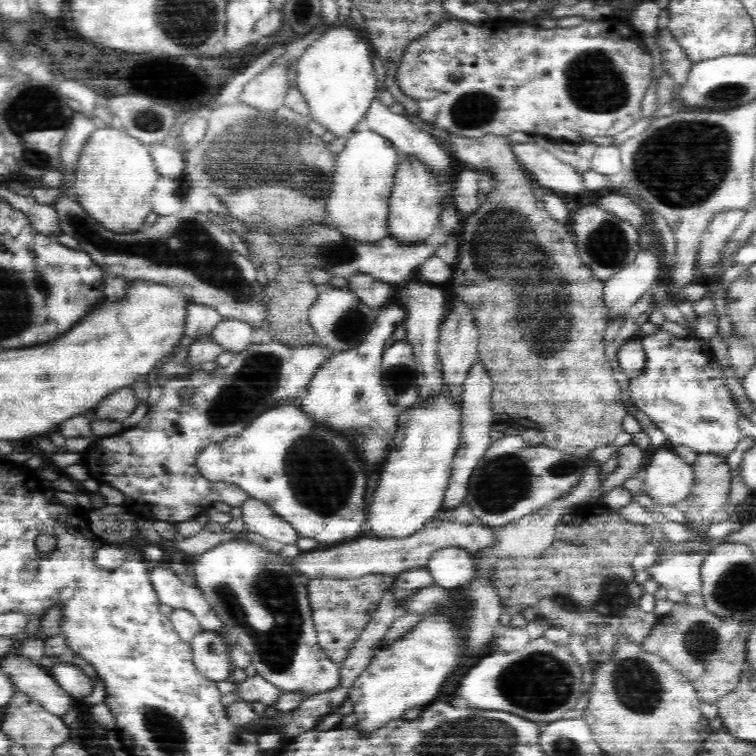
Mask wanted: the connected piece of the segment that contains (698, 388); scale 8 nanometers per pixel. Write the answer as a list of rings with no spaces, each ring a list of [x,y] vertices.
[[[658,331],[641,338],[646,355],[646,368],[642,376],[629,380],[631,401],[634,410],[644,412],[658,429],[664,432],[667,443],[673,447],[686,446],[693,449],[698,455],[714,453],[726,455],[732,453],[738,443],[743,440],[738,426],[741,412],[731,396],[731,391],[725,382],[719,362],[706,355],[700,348],[700,341],[694,337],[676,337],[668,331]]]

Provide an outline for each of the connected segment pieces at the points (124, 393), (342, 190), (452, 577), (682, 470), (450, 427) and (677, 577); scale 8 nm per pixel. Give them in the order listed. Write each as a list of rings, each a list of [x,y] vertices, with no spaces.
[[[123,387],[107,395],[101,404],[94,409],[94,418],[98,420],[109,420],[112,422],[123,422],[128,418],[140,402],[130,387]]]
[[[362,126],[347,137],[344,149],[337,154],[333,186],[326,206],[330,223],[342,236],[362,243],[377,243],[390,237],[389,200],[399,161],[395,146],[373,130]]]
[[[460,547],[441,548],[429,557],[426,569],[430,571],[434,584],[447,589],[456,589],[468,580],[472,580],[472,576],[476,574],[476,557],[477,552],[471,552],[468,549]]]
[[[660,447],[643,468],[644,499],[650,506],[675,506],[690,496],[694,469],[673,450]]]
[[[444,386],[436,398],[430,398],[426,404],[415,403],[408,412],[398,417],[397,428],[387,460],[383,463],[377,487],[372,495],[372,503],[366,523],[370,526],[373,536],[382,539],[407,537],[418,532],[443,508],[444,496],[448,488],[452,472],[452,460],[461,444],[463,402],[452,394],[449,387]]]
[[[680,551],[669,559],[653,563],[647,567],[651,578],[658,580],[666,588],[682,588],[684,594],[700,592],[700,571],[704,556],[698,552]]]

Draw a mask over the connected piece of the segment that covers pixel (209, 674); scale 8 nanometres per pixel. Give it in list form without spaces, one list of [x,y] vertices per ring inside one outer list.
[[[202,632],[195,634],[189,642],[196,668],[206,678],[216,681],[232,680],[233,663],[230,650],[220,634],[216,632]]]

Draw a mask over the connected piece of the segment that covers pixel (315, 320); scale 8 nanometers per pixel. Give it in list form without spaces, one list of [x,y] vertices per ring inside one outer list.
[[[348,286],[321,289],[308,312],[310,327],[316,331],[316,344],[334,353],[356,348],[374,326],[380,310],[381,307],[364,304]]]

